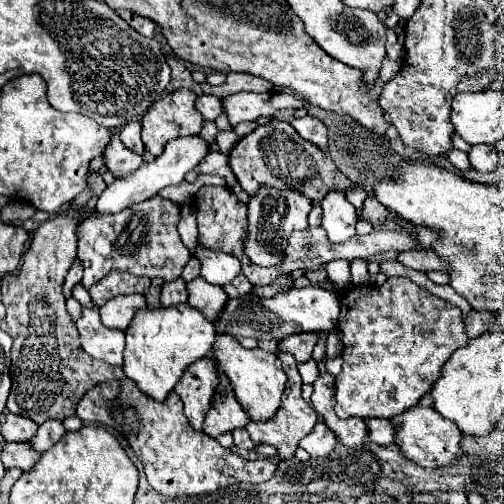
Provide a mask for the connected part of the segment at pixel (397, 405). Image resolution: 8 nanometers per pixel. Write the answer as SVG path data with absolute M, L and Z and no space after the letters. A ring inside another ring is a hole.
M390 277L380 287L354 285L348 289L340 303L338 331L344 343L344 365L334 383L340 419L402 415L430 391L446 359L468 343L462 311L430 295L408 277Z

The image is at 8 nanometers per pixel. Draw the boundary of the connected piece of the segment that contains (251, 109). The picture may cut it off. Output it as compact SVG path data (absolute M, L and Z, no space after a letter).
M241 91L226 97L224 109L228 113L228 121L232 127L236 127L240 121L256 121L264 115L274 115L282 107L290 107L292 95L280 93L264 93L258 95L255 92Z

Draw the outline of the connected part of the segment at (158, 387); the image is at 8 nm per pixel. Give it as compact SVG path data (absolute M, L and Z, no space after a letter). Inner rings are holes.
M190 303L170 307L140 307L126 329L124 373L134 379L146 395L160 401L174 389L184 367L204 357L216 339L214 325Z

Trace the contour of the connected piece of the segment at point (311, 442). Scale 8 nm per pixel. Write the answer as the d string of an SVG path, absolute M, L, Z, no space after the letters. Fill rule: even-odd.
M318 421L316 427L312 429L312 433L306 435L300 441L300 447L306 449L310 453L310 457L326 457L326 455L330 455L334 445L336 445L336 437L322 421Z

